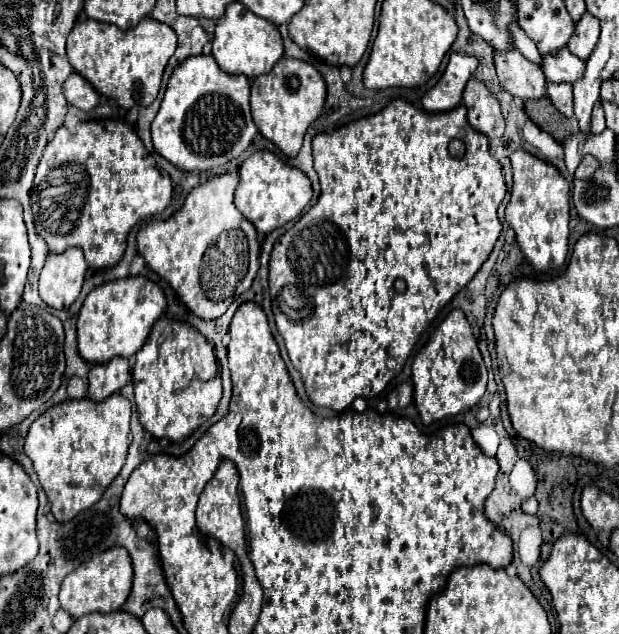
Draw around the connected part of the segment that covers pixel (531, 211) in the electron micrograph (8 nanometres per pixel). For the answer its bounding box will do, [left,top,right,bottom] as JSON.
[506,149,570,271]

